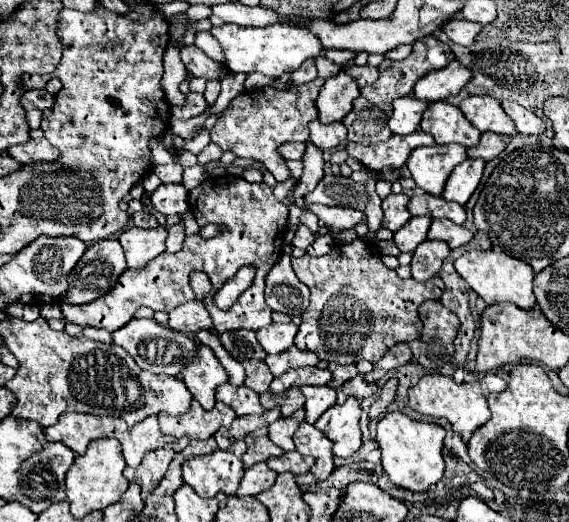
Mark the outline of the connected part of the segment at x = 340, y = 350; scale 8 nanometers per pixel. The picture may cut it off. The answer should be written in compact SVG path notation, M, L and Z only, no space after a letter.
M355 239L351 245L339 245L323 257L303 255L291 263L299 281L311 291L311 303L303 313L295 345L303 351L317 353L319 359L339 365L351 365L361 359L375 363L393 345L417 339L421 335L417 307L423 301L439 299L445 289L439 277L425 283L399 279L393 269L381 263L379 249L361 239Z

